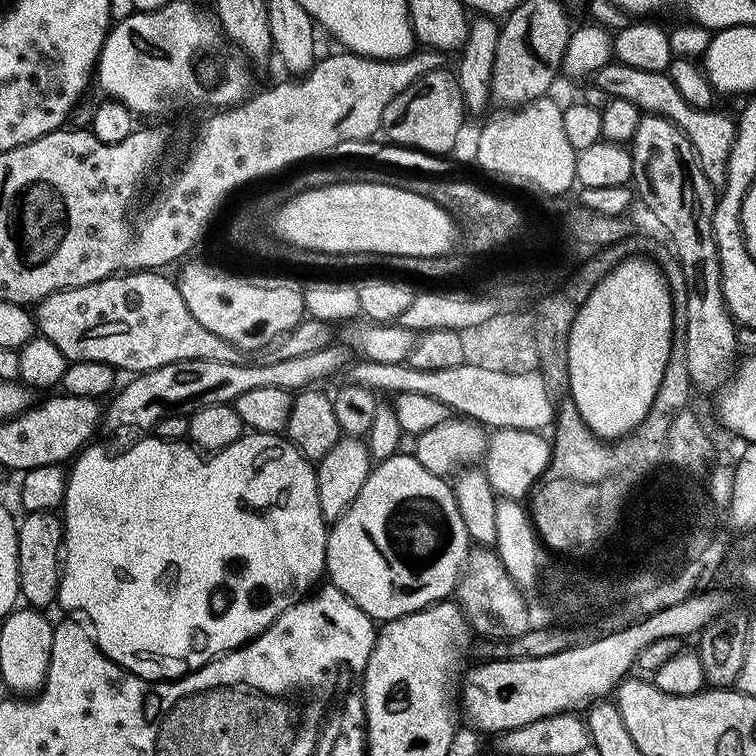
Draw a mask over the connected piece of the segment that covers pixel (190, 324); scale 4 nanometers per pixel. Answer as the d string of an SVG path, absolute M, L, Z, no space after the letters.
M160 270L124 272L90 286L64 288L50 294L34 308L39 335L54 342L70 362L102 362L127 374L158 370L158 366L170 366L170 362L198 358L241 363L241 349L206 330L190 314L190 306L186 306L186 298L182 298L175 279L164 275L168 274Z

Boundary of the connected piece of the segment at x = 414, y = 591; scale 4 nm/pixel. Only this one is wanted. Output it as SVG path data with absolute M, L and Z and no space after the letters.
M399 454L379 461L373 467L372 472L362 486L362 490L358 490L358 498L354 498L352 505L331 525L327 538L328 545L326 546L326 554L322 557L322 564L328 567L328 576L332 579L329 580L331 587L342 590L342 594L346 594L346 598L350 598L350 602L354 602L354 606L358 606L358 610L362 610L374 622L402 618L406 614L431 609L431 604L436 604L439 600L445 599L444 601L447 601L456 591L456 585L464 573L470 551L469 534L466 524L462 520L462 513L458 508L453 485L445 477L426 470L426 466L422 466L422 462L418 462L416 456L402 456Z

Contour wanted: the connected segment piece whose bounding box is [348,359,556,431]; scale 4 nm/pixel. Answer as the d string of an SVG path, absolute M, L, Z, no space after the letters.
M360 360L348 370L349 381L360 384L372 391L420 393L428 395L447 406L451 411L466 417L482 426L493 429L512 428L540 431L551 425L556 418L556 406L548 394L547 381L536 370L506 372L485 370L468 363L459 364L448 370L420 371L407 364L376 363L373 360Z

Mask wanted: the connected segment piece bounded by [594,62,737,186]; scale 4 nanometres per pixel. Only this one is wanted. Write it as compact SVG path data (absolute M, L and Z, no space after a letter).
M613 62L595 72L594 84L601 87L611 99L625 99L626 102L632 102L641 113L649 116L664 116L670 122L674 122L692 143L700 171L706 174L712 185L723 185L730 150L737 136L736 120L733 117L728 117L724 112L716 112L717 110L712 108L696 109L690 105L679 94L678 87L674 86L667 71L638 70L634 66Z

